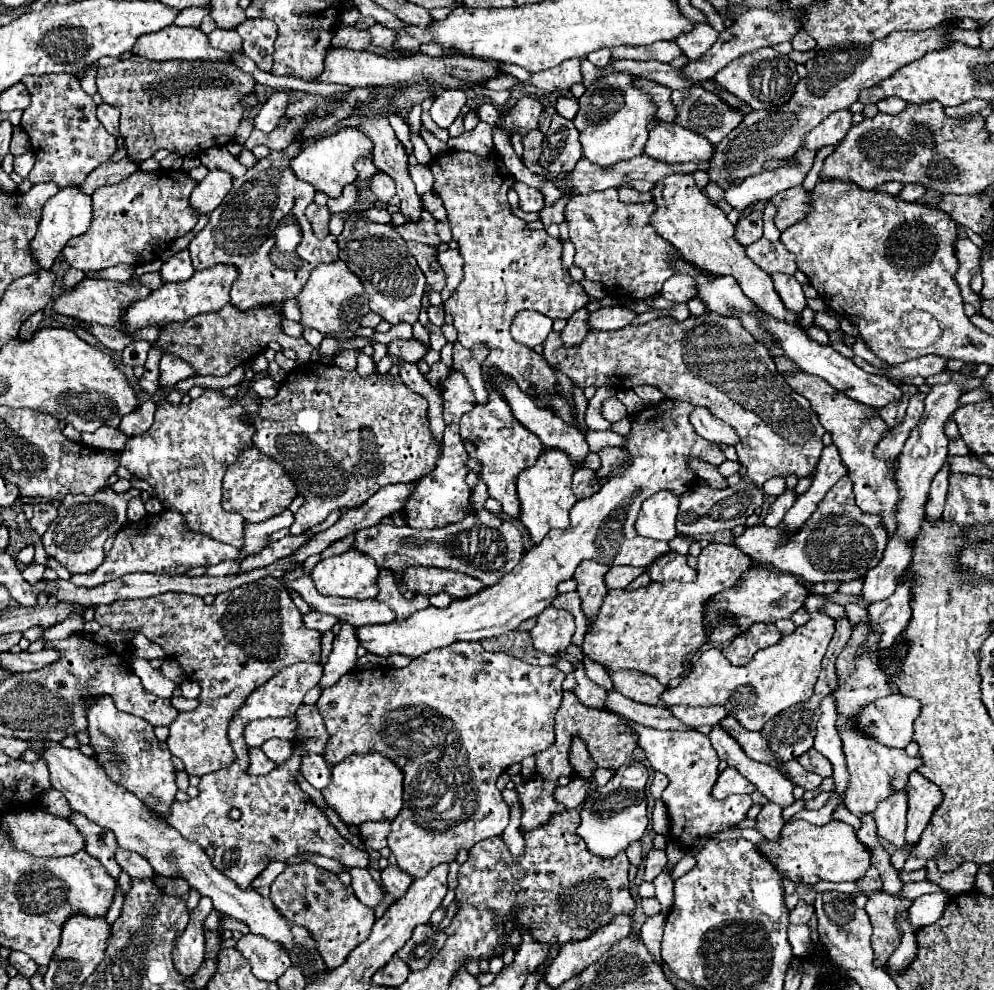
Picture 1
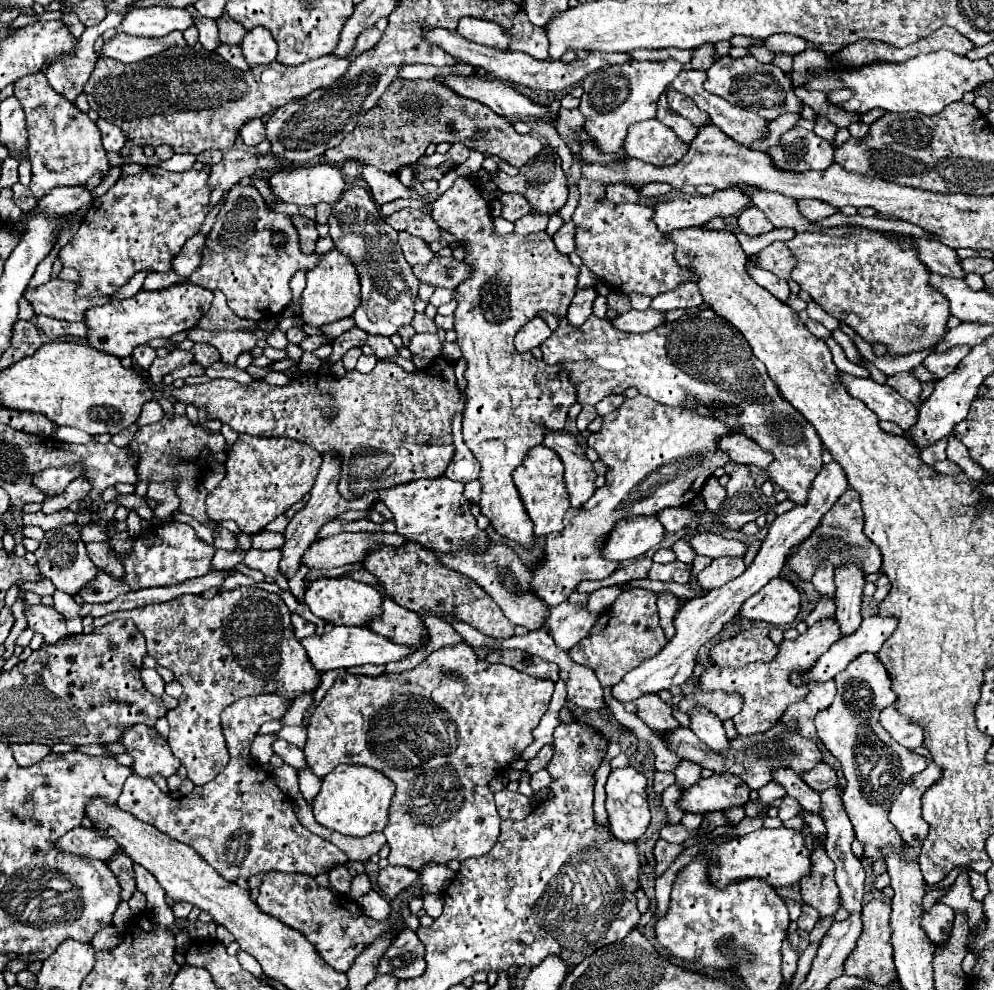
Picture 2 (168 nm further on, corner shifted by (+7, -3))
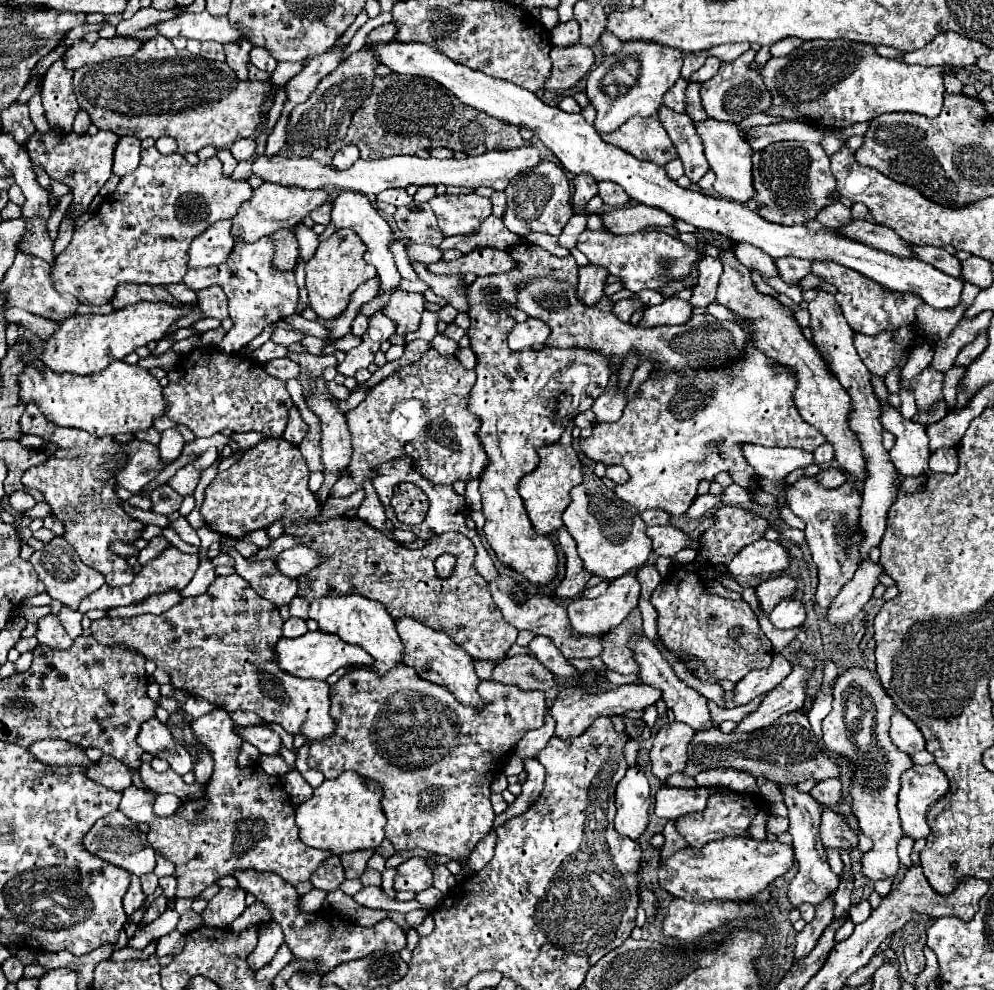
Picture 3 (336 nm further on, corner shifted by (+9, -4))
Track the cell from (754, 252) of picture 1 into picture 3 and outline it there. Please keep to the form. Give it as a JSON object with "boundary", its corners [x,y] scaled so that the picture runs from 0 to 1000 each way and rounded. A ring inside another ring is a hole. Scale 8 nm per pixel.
{"boundary":[[[785,260],[785,262],[779,262],[779,266],[783,270],[785,282],[793,288],[803,288],[803,284],[815,276],[815,264],[811,262]]]}

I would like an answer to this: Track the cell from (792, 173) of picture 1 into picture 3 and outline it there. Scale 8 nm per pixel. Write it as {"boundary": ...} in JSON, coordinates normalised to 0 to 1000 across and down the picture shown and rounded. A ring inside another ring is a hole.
{"boundary":[[[632,207],[626,211],[614,211],[604,219],[606,225],[620,237],[640,235],[650,229],[678,229],[678,219],[666,215],[666,211],[654,211],[652,207]]]}

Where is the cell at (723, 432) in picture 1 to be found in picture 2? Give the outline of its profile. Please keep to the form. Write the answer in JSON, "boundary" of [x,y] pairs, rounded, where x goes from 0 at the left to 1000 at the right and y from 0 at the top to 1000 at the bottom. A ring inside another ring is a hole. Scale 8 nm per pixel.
{"boundary":[[[740,438],[740,440],[732,440],[732,444],[724,446],[724,453],[728,453],[728,457],[734,461],[734,465],[742,467],[742,469],[757,469],[765,475],[771,475],[779,461],[769,457],[757,442],[748,440],[748,438]]]}

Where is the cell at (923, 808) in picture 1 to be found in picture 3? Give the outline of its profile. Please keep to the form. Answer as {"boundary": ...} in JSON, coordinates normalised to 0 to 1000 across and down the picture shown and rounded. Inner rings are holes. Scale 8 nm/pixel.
{"boundary":[[[922,773],[907,783],[903,801],[903,821],[909,843],[928,847],[936,843],[932,833],[932,817],[954,799],[954,785],[944,773]]]}

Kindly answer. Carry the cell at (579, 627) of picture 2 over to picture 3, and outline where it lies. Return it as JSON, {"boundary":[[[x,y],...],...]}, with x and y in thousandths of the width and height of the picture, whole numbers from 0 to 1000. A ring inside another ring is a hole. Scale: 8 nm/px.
{"boundary":[[[630,579],[622,585],[618,585],[612,593],[612,597],[600,605],[590,605],[590,603],[581,603],[575,605],[571,611],[571,625],[575,631],[575,637],[581,641],[608,641],[610,637],[614,637],[616,633],[624,631],[630,621],[642,611],[642,603],[644,603],[644,589],[640,587],[638,579]]]}

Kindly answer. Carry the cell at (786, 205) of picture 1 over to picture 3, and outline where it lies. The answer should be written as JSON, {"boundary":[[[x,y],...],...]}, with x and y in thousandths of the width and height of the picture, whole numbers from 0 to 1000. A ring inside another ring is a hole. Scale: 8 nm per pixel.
{"boundary":[[[841,203],[839,207],[833,207],[831,211],[825,211],[821,221],[827,223],[827,227],[831,227],[831,229],[841,231],[841,229],[847,229],[855,223],[855,211],[849,209],[845,203]]]}

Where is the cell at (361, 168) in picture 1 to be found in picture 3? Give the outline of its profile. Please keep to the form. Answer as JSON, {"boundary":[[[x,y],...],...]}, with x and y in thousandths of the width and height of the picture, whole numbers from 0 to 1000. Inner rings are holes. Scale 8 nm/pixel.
{"boundary":[[[348,146],[348,148],[344,148],[344,151],[336,157],[334,167],[336,167],[340,173],[348,173],[348,171],[352,171],[360,161],[362,161],[360,151],[358,151],[356,146]]]}

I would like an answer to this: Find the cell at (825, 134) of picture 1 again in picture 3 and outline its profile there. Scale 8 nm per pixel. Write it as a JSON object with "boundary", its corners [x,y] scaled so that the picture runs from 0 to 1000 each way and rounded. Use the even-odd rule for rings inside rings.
{"boundary":[[[787,142],[777,144],[757,157],[757,175],[761,197],[753,203],[753,211],[767,221],[783,227],[807,227],[821,219],[821,215],[843,203],[841,183],[835,175],[835,159],[825,144]]]}

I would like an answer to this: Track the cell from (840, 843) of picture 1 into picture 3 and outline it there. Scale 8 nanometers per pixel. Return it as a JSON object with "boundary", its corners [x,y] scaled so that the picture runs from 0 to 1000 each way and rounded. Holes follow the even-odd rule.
{"boundary":[[[728,845],[704,858],[690,856],[664,874],[664,894],[678,906],[690,910],[748,910],[767,902],[773,892],[789,884],[799,874],[799,858],[785,849],[763,849],[757,845]]]}

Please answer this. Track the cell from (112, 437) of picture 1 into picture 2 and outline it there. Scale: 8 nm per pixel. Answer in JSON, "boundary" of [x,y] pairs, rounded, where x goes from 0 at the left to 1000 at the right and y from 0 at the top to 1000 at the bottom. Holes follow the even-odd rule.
{"boundary":[[[135,428],[133,432],[129,432],[129,434],[123,434],[123,436],[119,436],[117,440],[113,440],[113,446],[117,448],[117,451],[127,451],[127,448],[131,448],[131,444],[135,442],[135,438],[141,434],[141,430],[139,428]]]}

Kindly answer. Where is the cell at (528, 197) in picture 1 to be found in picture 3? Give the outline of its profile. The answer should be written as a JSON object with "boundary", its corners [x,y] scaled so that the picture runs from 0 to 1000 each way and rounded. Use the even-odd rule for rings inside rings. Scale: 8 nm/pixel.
{"boundary":[[[499,193],[493,201],[495,201],[495,215],[497,215],[499,219],[505,219],[505,213],[509,211],[509,195],[507,195],[507,193],[505,193],[505,195]]]}

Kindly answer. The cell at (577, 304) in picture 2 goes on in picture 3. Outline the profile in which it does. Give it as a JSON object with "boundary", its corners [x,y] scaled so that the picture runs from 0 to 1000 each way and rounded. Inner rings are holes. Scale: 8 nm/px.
{"boundary":[[[590,268],[584,272],[584,286],[581,286],[581,304],[590,308],[598,308],[608,300],[608,284],[612,276],[602,268]]]}

